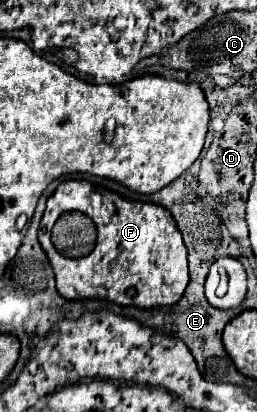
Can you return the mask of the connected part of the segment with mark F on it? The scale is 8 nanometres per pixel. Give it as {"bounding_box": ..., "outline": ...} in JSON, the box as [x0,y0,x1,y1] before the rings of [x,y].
{"bounding_box":[42,180,188,308],"outline":[[[70,180],[62,182],[56,192],[52,194],[52,200],[46,204],[46,212],[42,216],[42,228],[44,232],[50,232],[58,216],[66,210],[78,210],[88,214],[98,228],[98,242],[96,248],[86,258],[64,258],[58,250],[44,250],[50,266],[56,274],[56,288],[58,292],[68,300],[78,298],[106,298],[120,306],[138,306],[138,308],[154,308],[154,306],[170,306],[176,304],[182,298],[182,292],[188,284],[188,258],[186,258],[186,246],[182,240],[182,234],[172,218],[172,214],[158,204],[152,202],[134,202],[120,198],[114,192],[98,190],[88,180]]]}

